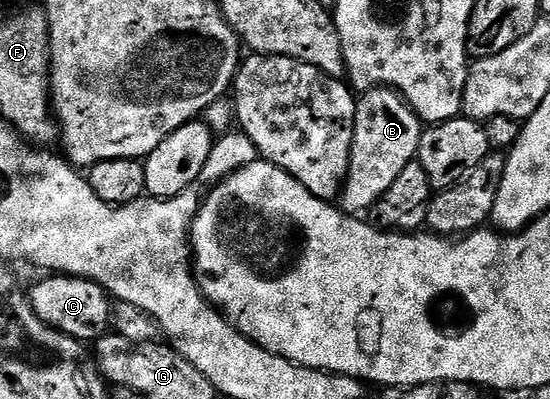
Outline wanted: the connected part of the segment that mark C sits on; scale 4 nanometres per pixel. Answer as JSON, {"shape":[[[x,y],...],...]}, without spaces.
{"shape":[[[46,275],[43,281],[35,283],[28,289],[32,311],[45,325],[58,329],[64,335],[75,337],[83,343],[93,343],[99,337],[107,336],[112,329],[112,298],[102,286],[87,277],[72,277],[69,275]]]}

